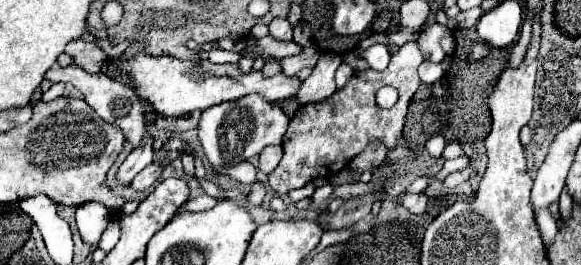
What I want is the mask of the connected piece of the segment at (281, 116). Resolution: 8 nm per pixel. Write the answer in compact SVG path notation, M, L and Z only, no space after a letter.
M245 96L203 110L199 118L199 140L213 172L221 174L221 168L249 160L249 156L257 156L265 146L281 144L287 124L289 116L279 106L261 96Z

